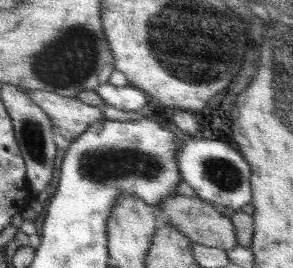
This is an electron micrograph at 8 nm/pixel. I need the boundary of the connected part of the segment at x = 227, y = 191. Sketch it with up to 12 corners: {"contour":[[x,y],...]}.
{"contour":[[179,141],[180,179],[227,212],[251,202],[251,166],[234,144]]}

